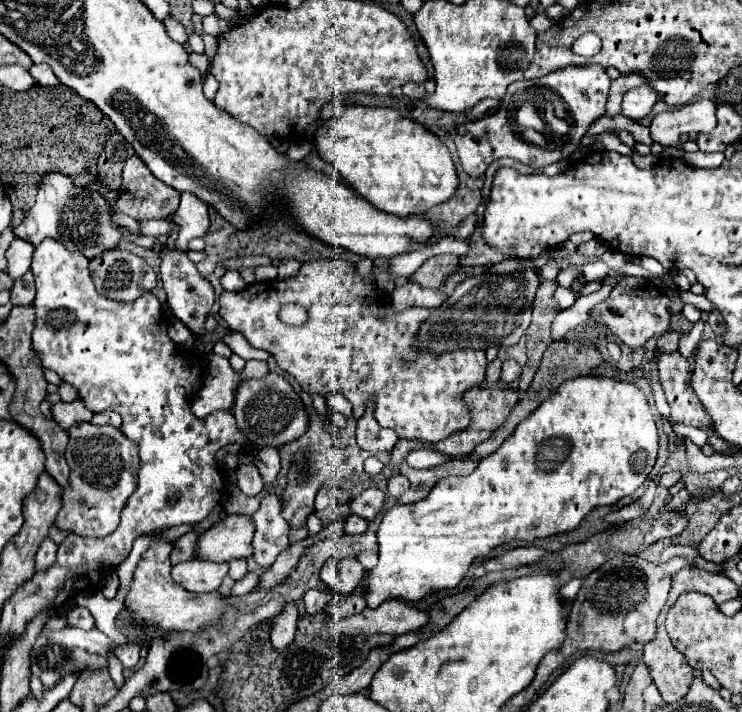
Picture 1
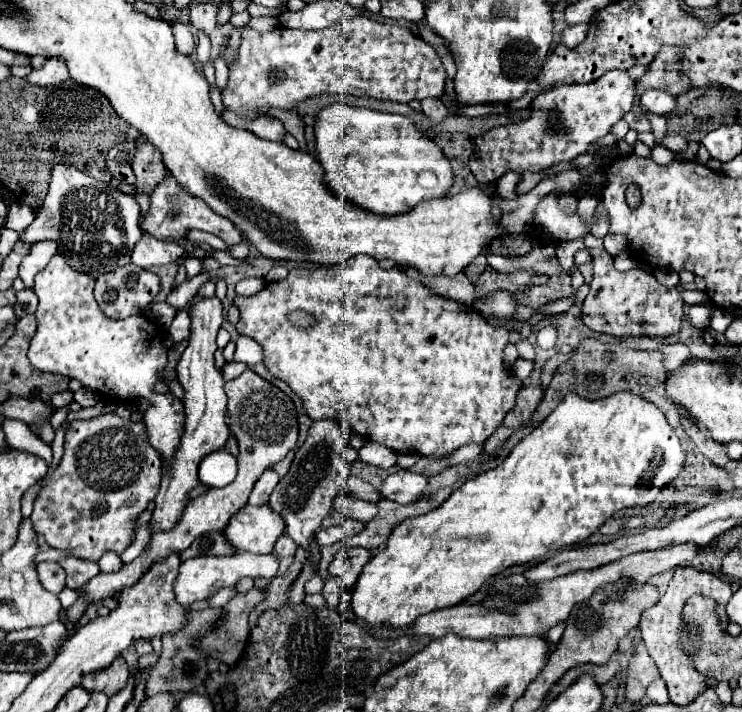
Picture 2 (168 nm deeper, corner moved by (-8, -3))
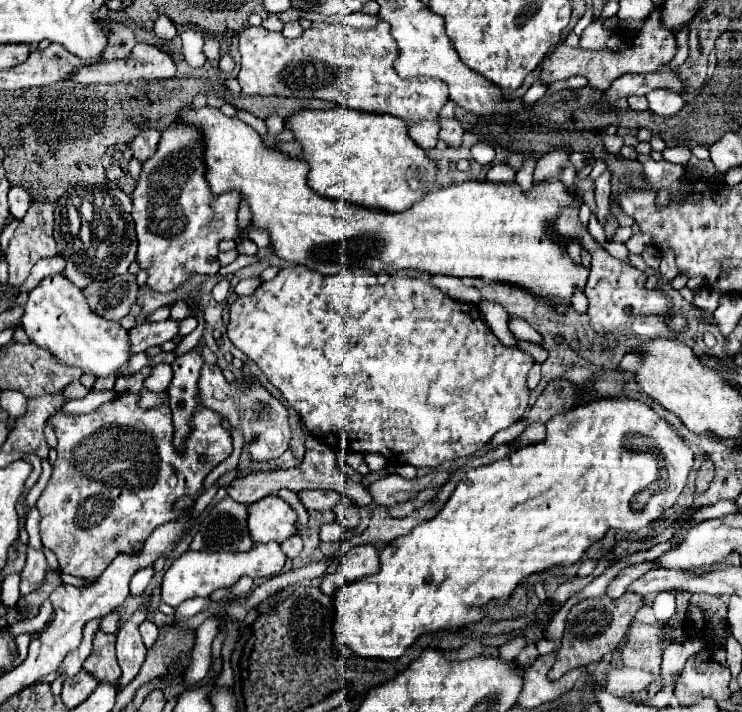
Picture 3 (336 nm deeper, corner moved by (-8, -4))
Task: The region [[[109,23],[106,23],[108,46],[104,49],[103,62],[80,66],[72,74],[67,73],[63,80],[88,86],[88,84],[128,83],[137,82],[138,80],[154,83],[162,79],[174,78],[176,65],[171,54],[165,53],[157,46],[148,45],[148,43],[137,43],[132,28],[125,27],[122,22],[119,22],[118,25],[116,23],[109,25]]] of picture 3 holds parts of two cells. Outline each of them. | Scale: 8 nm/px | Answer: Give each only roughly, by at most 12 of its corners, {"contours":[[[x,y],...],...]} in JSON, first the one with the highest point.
{"contours":[[[106,23],[103,60],[126,59],[137,43],[132,28]],[[136,43],[126,59],[88,63],[65,81],[88,84],[174,78],[173,56]]]}

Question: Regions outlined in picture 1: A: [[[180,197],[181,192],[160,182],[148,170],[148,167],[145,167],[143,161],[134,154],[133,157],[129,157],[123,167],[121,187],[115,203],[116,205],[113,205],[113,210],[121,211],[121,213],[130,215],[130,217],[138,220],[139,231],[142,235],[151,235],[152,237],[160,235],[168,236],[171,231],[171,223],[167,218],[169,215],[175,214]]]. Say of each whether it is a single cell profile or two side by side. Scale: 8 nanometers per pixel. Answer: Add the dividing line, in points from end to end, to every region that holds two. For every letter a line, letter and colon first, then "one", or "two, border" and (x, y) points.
A: two, border (166, 219), (152, 219), (138, 220)

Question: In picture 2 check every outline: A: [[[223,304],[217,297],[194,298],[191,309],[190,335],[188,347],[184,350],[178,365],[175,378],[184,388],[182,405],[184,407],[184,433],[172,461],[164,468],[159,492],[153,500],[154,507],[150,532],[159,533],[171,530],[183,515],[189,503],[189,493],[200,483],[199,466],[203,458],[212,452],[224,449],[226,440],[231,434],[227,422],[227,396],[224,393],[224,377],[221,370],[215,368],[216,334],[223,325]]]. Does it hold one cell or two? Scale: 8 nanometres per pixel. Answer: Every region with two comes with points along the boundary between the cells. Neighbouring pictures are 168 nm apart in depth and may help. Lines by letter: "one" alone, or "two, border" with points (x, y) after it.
A: one

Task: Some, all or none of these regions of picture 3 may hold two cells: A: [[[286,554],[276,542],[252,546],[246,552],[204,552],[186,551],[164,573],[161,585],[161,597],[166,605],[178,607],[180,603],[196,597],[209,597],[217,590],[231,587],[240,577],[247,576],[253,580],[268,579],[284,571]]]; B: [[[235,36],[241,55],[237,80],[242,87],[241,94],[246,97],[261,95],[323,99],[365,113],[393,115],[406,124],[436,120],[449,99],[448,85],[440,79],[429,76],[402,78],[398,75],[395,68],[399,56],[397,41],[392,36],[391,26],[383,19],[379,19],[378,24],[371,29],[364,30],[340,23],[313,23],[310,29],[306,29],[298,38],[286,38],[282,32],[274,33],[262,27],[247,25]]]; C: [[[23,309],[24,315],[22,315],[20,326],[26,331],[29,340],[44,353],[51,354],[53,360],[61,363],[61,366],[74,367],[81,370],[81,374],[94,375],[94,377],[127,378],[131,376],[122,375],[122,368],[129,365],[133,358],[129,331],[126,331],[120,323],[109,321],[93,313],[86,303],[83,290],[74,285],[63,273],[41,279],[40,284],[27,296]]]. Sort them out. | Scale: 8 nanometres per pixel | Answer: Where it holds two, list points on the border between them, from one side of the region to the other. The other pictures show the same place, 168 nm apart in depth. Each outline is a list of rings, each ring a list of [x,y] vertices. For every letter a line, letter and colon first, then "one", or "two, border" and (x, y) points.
A: one
B: one
C: one

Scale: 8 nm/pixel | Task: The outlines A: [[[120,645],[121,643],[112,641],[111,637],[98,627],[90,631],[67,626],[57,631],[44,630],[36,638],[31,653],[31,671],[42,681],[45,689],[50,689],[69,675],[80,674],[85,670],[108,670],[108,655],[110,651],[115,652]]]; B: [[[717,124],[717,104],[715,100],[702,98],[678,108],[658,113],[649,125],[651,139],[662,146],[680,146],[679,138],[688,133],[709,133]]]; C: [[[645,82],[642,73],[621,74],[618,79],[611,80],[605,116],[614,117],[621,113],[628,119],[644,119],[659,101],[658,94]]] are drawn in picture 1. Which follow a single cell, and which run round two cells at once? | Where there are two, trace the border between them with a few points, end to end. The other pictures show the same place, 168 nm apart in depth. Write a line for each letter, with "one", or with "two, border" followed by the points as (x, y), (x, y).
A: one
B: one
C: two, border (644, 84), (631, 88), (623, 95), (620, 103), (621, 112)

